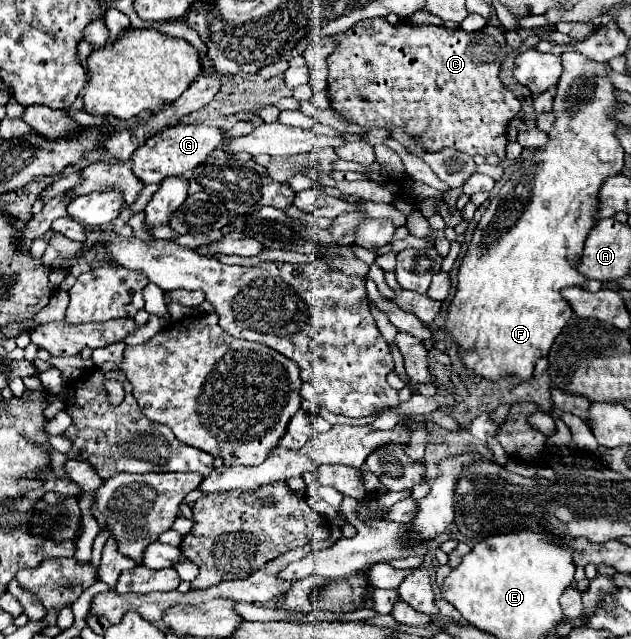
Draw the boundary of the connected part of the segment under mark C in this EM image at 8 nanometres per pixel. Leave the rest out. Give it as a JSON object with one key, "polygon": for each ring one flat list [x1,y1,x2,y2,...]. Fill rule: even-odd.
{"polygon":[[372,18,372,20,364,20,358,22,354,26,350,26,346,32,332,36,336,42,334,52,326,58,328,62,328,98,332,108,348,122,354,122,358,126,362,126,364,130,372,130,372,128,402,128,408,136,416,138,422,148,426,152,440,152,442,148,454,148,458,152,464,154,480,154,480,156,488,156,488,154,496,154,498,158,504,158,504,148,506,148,506,126,508,122,516,116,516,112,520,110,520,102,518,98,500,82,498,78,498,70,500,70,500,62,508,56,508,44,504,38,504,32,500,28,494,26,486,26,478,32,464,32,462,28,444,28,444,26,432,26,432,24,410,24,410,22,398,22,398,24,390,24,386,22,386,18]]}

